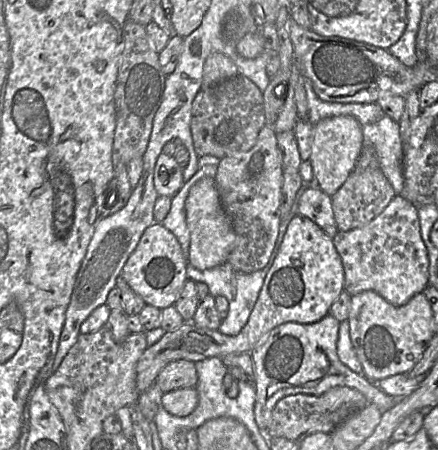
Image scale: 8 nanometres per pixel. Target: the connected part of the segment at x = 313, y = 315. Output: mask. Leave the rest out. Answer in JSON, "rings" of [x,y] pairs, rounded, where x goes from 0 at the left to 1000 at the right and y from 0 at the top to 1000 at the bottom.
{"rings":[[[674,478],[646,527],[623,589],[614,598],[566,716],[539,747],[422,716],[397,736],[377,738],[354,764],[338,769],[311,811],[311,860],[324,873],[356,847],[365,824],[402,800],[461,802],[523,787],[573,784],[630,727],[658,716],[719,718],[751,698],[758,676],[785,647],[785,596],[756,531],[724,498]]]}

